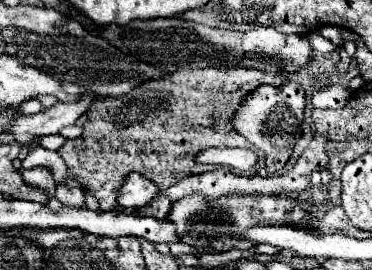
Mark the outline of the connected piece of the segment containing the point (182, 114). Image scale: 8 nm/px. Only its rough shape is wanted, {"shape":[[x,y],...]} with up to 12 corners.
{"shape":[[177,70],[95,100],[63,146],[103,210],[131,172],[161,186],[213,170],[207,148],[253,148],[237,102],[287,78]]}

